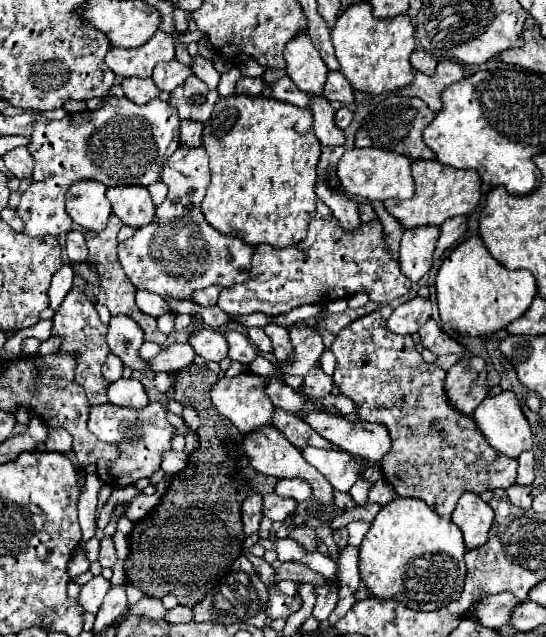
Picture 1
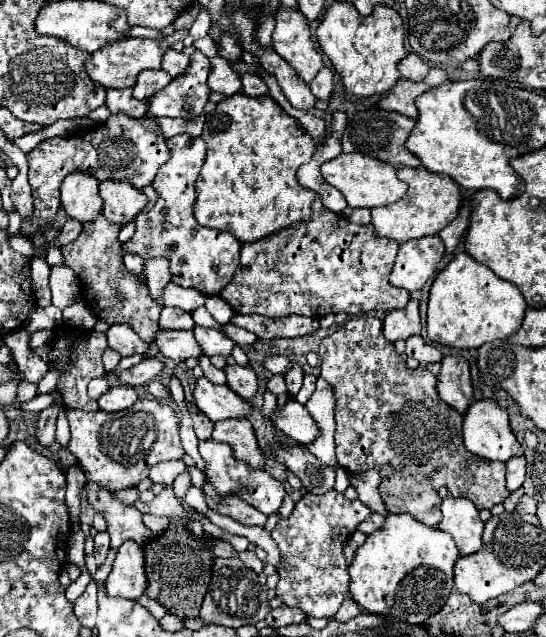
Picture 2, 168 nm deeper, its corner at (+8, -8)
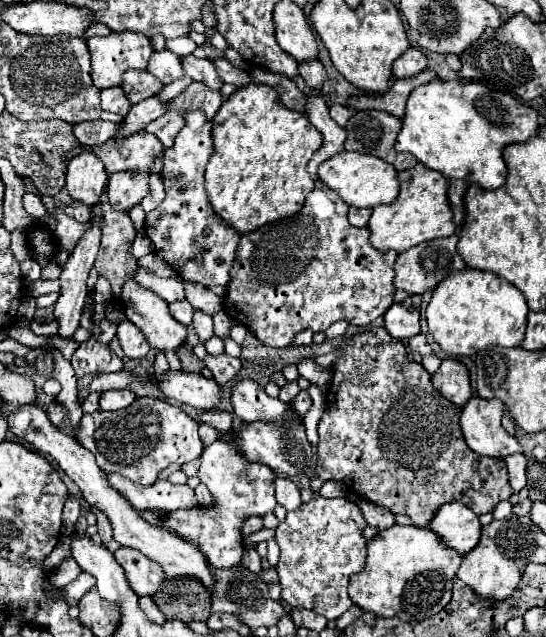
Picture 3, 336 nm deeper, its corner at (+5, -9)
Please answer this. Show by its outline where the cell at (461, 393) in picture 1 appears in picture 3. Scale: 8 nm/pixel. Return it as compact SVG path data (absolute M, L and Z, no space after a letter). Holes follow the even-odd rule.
M444 359L440 369L432 375L432 385L456 407L464 407L472 397L470 377L464 363L456 359Z

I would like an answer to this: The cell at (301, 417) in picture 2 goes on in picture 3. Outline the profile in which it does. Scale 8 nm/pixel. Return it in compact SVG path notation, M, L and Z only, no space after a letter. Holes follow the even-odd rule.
M248 379L240 381L232 389L230 399L232 399L232 405L234 405L234 413L246 423L278 421L280 417L284 417L284 419L298 417L296 411L288 407L288 403L268 397L256 381L248 381Z

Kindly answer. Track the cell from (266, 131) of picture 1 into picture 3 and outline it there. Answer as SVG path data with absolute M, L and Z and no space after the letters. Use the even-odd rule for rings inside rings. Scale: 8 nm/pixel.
M250 83L230 95L230 99L222 103L212 119L212 139L214 155L208 161L204 185L214 213L226 221L228 227L240 235L246 235L258 227L264 227L266 223L296 215L304 207L306 195L314 189L314 181L310 179L306 165L320 149L322 135L302 113L286 109L272 87Z

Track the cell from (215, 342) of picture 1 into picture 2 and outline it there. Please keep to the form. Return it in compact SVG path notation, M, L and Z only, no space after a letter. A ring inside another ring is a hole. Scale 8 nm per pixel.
M157 330L153 344L159 348L159 352L175 362L185 362L187 358L199 358L203 352L199 350L199 344L195 344L193 330Z

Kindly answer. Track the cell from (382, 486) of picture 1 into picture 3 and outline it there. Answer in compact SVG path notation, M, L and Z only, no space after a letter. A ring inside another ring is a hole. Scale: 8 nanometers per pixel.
M344 497L336 499L312 499L310 503L302 503L296 511L288 513L286 519L276 527L274 541L280 545L280 561L276 565L280 587L282 587L282 599L288 601L288 605L300 605L304 609L312 609L318 615L326 619L338 619L342 613L346 613L352 605L348 595L348 583L350 577L360 573L364 569L366 559L366 539L362 537L362 529L366 529L368 523L360 511L360 507Z

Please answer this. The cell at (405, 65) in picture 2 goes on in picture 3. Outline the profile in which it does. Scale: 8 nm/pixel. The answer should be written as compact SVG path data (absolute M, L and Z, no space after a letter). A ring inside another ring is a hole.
M408 49L402 57L394 61L394 75L396 77L414 77L428 67L428 59L420 49Z

